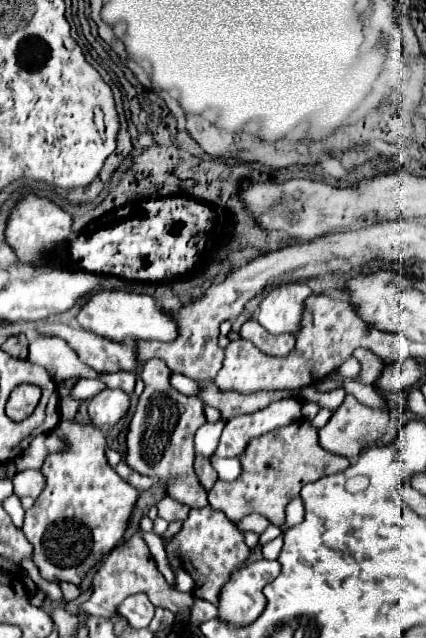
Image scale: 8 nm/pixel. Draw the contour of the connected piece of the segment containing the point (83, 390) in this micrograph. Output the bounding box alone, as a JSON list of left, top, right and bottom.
[71,379,107,399]

